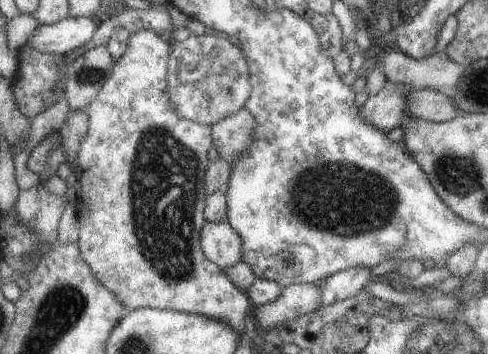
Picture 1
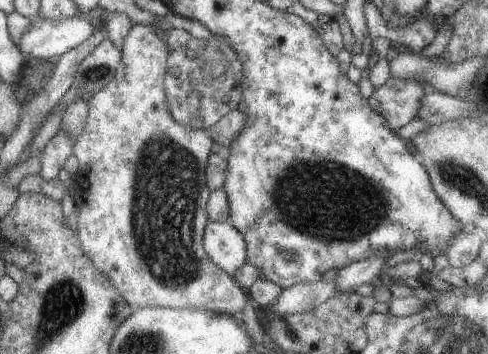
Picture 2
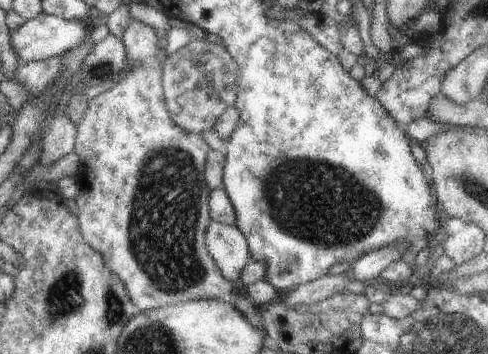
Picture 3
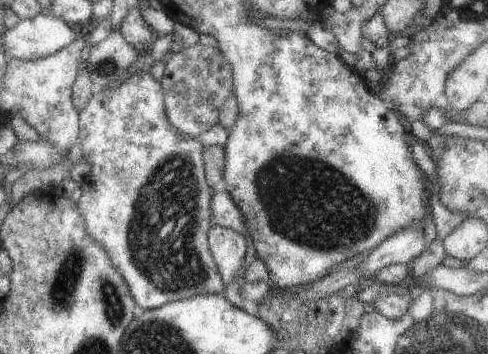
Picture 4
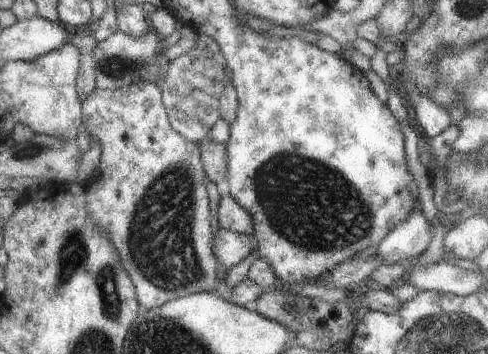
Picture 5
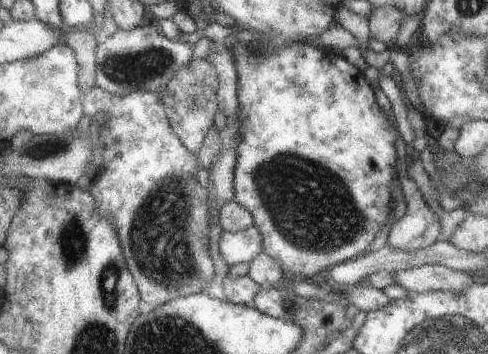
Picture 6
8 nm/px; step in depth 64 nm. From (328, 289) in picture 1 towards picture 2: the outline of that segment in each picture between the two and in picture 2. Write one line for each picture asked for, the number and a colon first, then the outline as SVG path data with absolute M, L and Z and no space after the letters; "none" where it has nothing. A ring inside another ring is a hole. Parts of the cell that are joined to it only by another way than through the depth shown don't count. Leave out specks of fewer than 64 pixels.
2: M371 254L365 260L359 260L355 264L349 264L345 268L341 268L335 276L337 292L353 292L353 288L359 286L359 284L371 284L373 278L379 276L385 262L387 262L387 258Z

